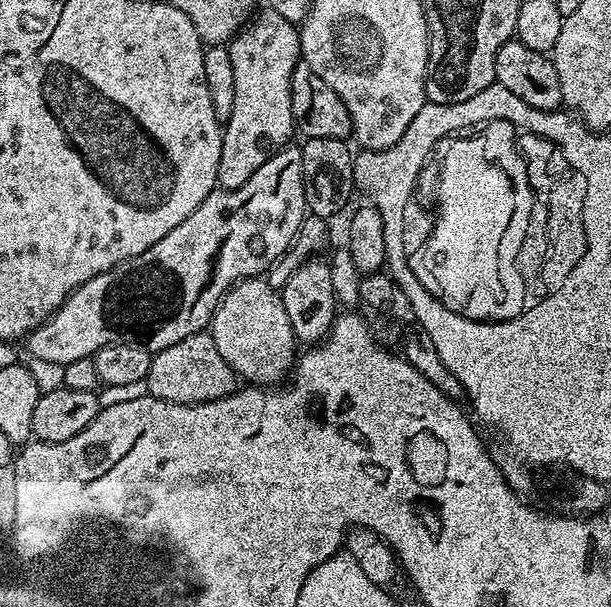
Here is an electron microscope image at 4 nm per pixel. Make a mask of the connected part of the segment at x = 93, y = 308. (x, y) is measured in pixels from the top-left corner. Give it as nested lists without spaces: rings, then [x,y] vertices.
[[[291,143],[287,148],[274,153],[268,161],[261,163],[261,167],[257,167],[257,171],[253,171],[251,178],[241,187],[236,189],[217,187],[213,190],[201,203],[201,207],[197,207],[197,211],[193,211],[193,215],[189,215],[189,219],[185,219],[185,223],[177,223],[177,227],[173,227],[173,231],[169,231],[169,235],[165,235],[165,239],[157,239],[157,243],[153,243],[153,247],[149,247],[149,251],[136,257],[130,257],[129,260],[114,265],[109,271],[86,281],[77,291],[73,291],[67,296],[65,303],[61,303],[59,310],[48,321],[41,323],[33,332],[27,334],[25,346],[27,345],[28,351],[37,360],[44,361],[47,365],[56,365],[56,367],[68,365],[75,362],[76,359],[94,357],[97,351],[101,351],[101,347],[109,347],[113,343],[133,343],[147,349],[152,355],[159,353],[165,347],[173,347],[173,343],[181,343],[181,339],[189,339],[189,335],[204,332],[210,326],[211,316],[217,311],[221,299],[238,281],[245,281],[249,277],[263,277],[271,265],[294,243],[303,218],[308,213],[307,200],[303,190],[303,176],[301,175],[301,148],[298,144]]]

